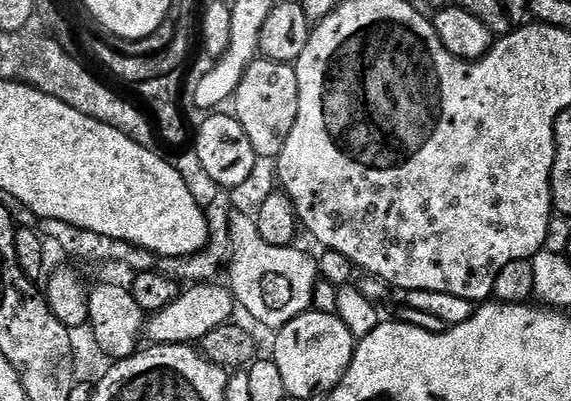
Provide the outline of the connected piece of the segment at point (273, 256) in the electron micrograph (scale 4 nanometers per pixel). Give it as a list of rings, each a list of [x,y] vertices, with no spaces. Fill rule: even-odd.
[[[231,210],[226,220],[229,223],[233,243],[230,262],[230,282],[232,296],[240,304],[272,329],[279,331],[298,315],[312,307],[313,293],[320,280],[317,260],[291,245],[286,248],[274,247],[262,239],[255,218],[238,210]]]

